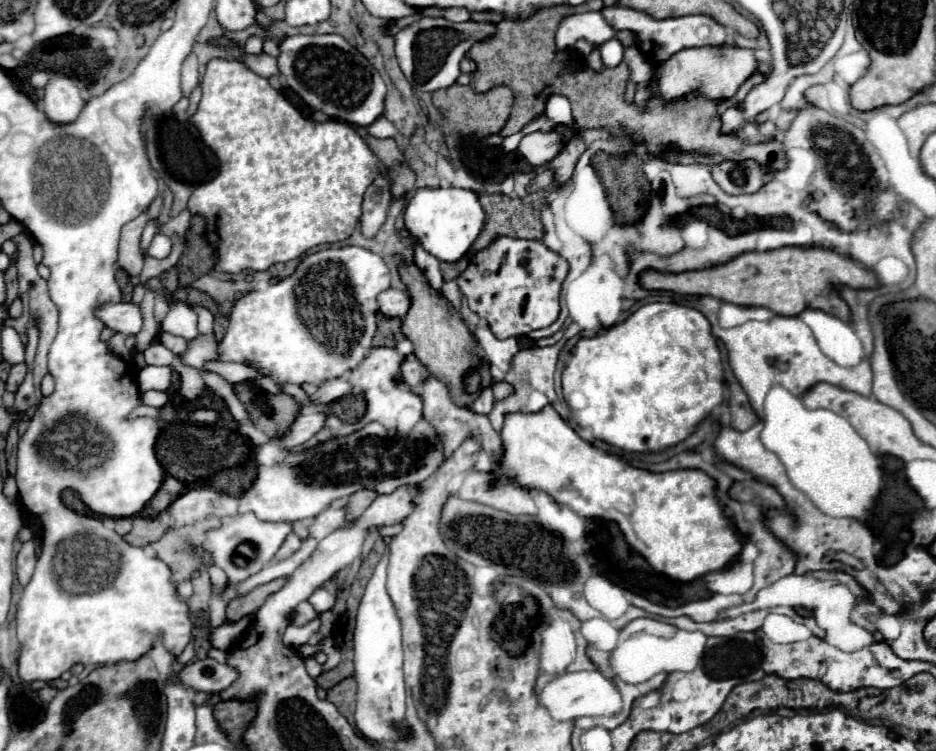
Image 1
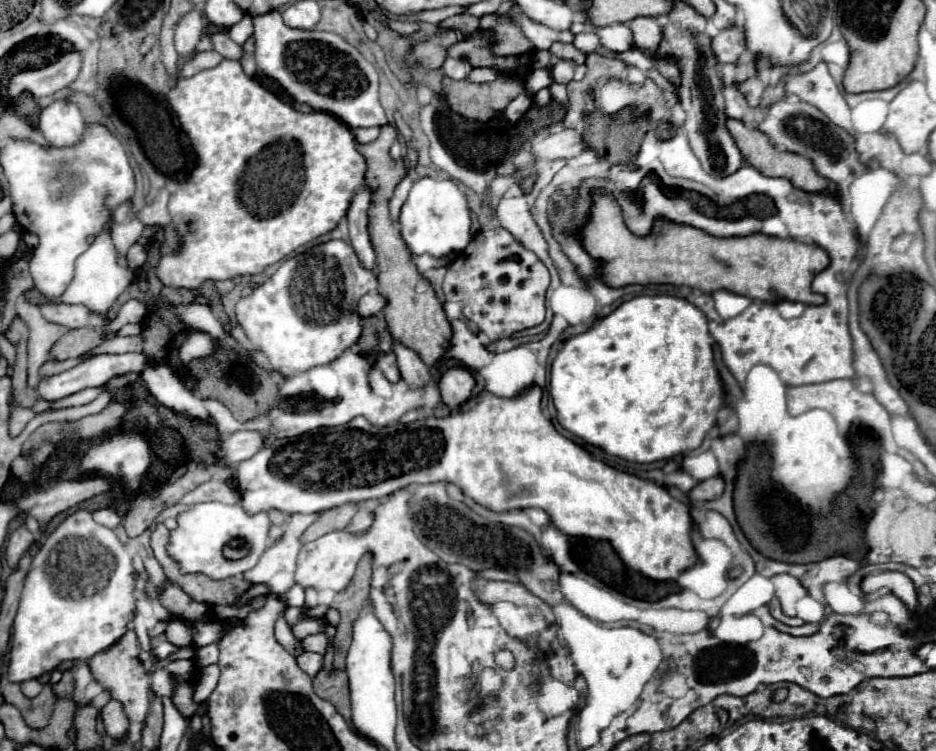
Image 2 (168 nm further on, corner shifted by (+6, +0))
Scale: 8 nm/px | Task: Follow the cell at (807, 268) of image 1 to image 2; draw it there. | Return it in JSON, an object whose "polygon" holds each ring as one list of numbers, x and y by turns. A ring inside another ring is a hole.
{"polygon":[[602,190,594,196,592,222,582,230,582,244,592,258,604,262,600,268,602,280,616,288,630,284,674,284,698,288,706,294,728,290,770,304,796,300,808,306,820,306,826,302,824,296,814,296,810,290,812,276,830,266,830,256,820,246,764,234,714,238,692,226,668,222,658,222,650,236,636,238,624,226,616,200]]}

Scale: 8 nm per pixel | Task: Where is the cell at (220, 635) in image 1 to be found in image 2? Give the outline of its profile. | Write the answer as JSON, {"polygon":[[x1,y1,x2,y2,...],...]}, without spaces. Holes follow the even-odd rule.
{"polygon":[[180,620,169,622,165,632,167,640,178,647,186,647,191,644,192,629]]}

